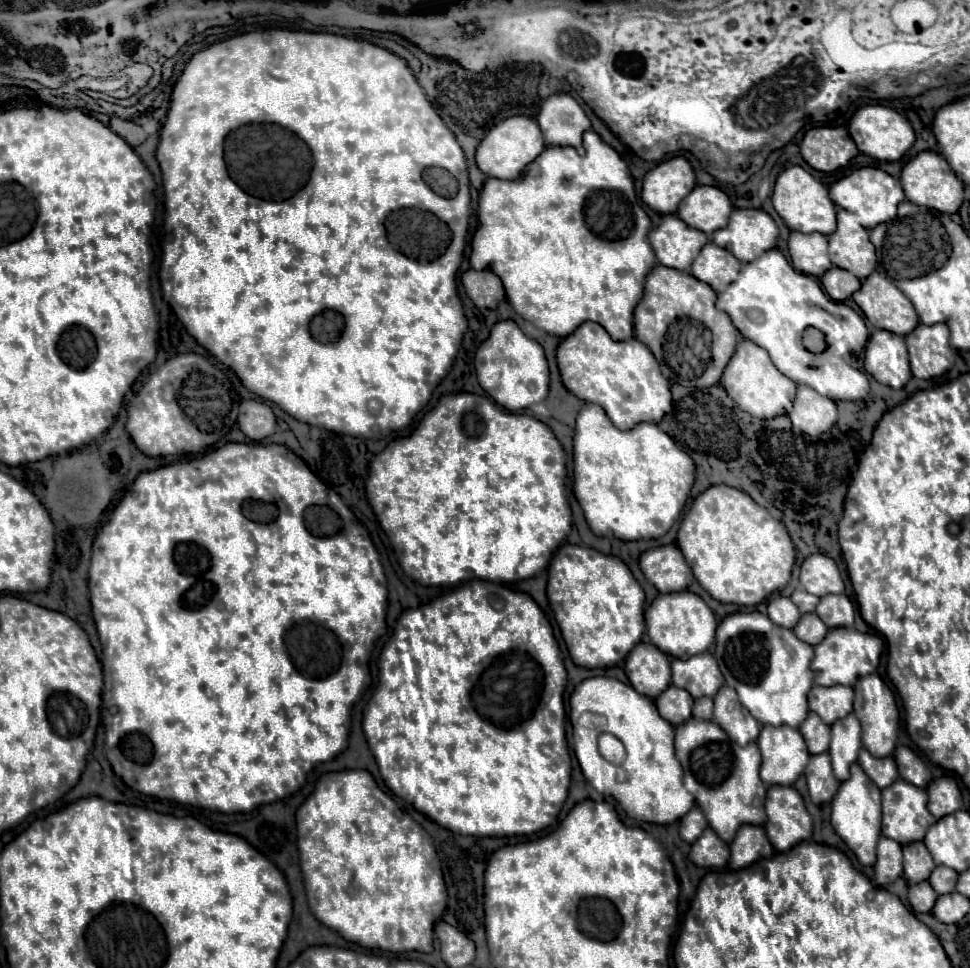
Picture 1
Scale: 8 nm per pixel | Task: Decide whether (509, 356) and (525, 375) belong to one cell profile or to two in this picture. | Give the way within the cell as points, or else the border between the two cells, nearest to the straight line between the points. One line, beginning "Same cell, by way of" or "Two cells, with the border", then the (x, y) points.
Same cell, by way of (523, 362)

